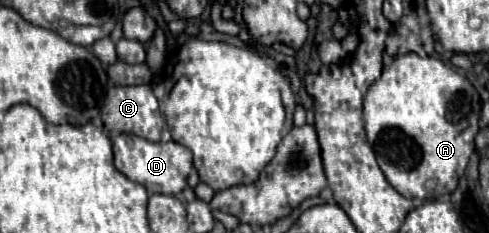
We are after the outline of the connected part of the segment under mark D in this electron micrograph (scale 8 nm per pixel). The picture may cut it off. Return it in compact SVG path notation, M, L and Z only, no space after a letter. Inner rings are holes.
M117 135L113 137L113 153L115 153L115 169L121 171L135 183L141 183L149 193L177 195L187 187L187 177L193 169L193 153L183 145L169 143L149 143L139 137Z

